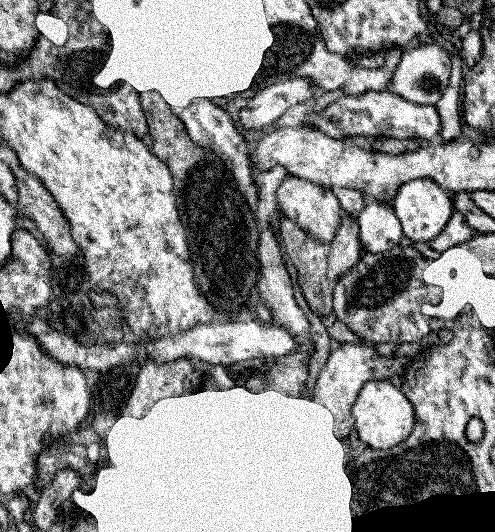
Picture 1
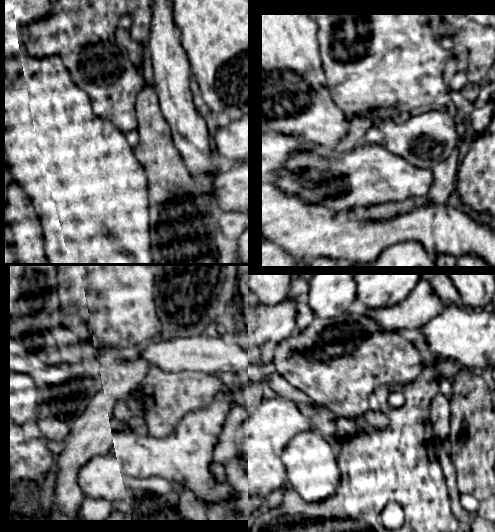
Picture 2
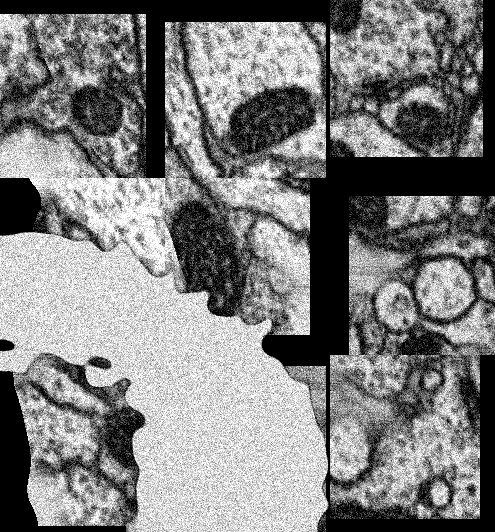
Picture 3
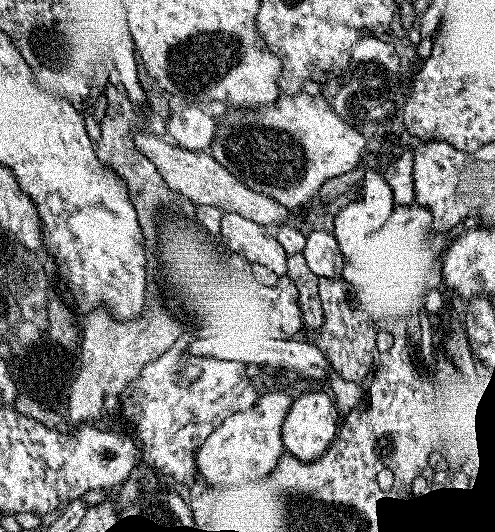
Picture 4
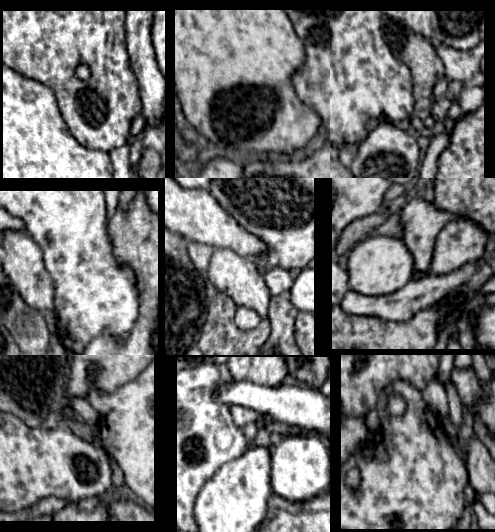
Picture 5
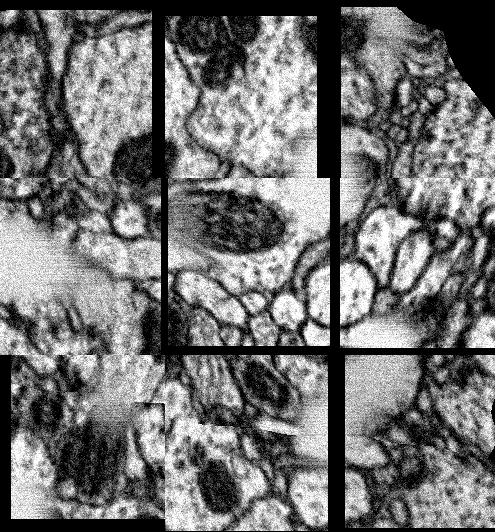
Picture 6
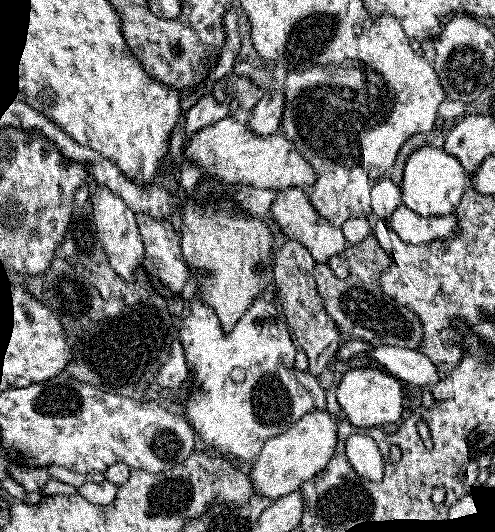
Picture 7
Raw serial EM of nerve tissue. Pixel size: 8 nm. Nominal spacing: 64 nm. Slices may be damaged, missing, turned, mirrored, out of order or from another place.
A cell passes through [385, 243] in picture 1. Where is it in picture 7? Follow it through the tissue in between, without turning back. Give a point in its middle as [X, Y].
[385, 199]

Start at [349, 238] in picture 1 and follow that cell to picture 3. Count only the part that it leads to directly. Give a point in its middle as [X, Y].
[287, 323]

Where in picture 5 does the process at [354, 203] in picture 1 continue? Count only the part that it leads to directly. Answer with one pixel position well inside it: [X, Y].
[278, 280]

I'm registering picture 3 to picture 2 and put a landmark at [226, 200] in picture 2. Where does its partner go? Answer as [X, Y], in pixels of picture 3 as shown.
[235, 196]

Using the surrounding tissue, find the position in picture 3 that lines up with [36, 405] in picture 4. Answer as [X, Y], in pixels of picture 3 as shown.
[113, 461]

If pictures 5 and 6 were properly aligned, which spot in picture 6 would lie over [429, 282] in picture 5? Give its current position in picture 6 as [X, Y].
[395, 307]

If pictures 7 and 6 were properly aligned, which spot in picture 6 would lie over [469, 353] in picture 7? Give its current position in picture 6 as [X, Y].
[438, 460]

